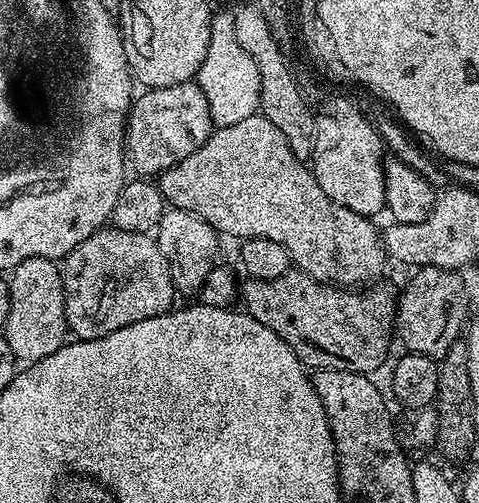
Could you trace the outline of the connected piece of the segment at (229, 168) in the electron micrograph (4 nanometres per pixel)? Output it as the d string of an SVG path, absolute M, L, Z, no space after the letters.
M259 112L247 116L247 120L243 120L239 124L216 127L211 137L199 149L191 152L191 156L187 156L182 162L175 164L170 170L165 170L159 175L159 185L161 187L161 195L172 209L186 210L203 220L207 220L207 224L211 224L211 228L221 236L230 234L231 237L237 238L236 240L247 238L275 240L275 244L283 244L283 248L287 248L290 263L300 273L309 274L320 282L328 282L331 286L342 288L361 288L366 284L376 283L380 279L377 277L385 270L387 255L385 247L381 244L381 234L379 230L373 227L373 224L375 224L374 219L365 218L359 212L351 212L351 208L343 208L343 204L335 204L335 200L331 200L331 196L327 196L327 192L323 192L323 188L319 188L319 180L315 180L312 169L306 163L300 162L295 156L295 152L291 152L291 144L287 144L286 138L283 137L283 132L279 132L279 128L275 128L275 124L271 124L271 120L267 120Z

